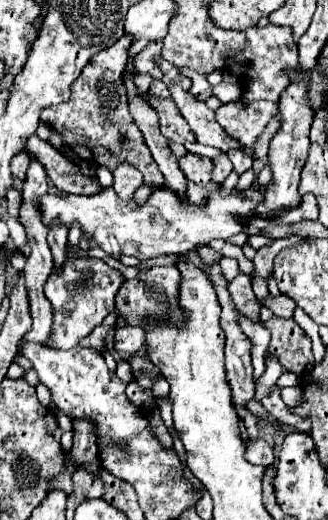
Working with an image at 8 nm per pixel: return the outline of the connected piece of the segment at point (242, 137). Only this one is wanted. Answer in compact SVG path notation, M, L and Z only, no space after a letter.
M260 100L250 106L242 106L242 102L230 102L216 110L216 120L226 130L226 134L234 136L248 148L256 148L266 124L276 114L278 106L274 102Z

